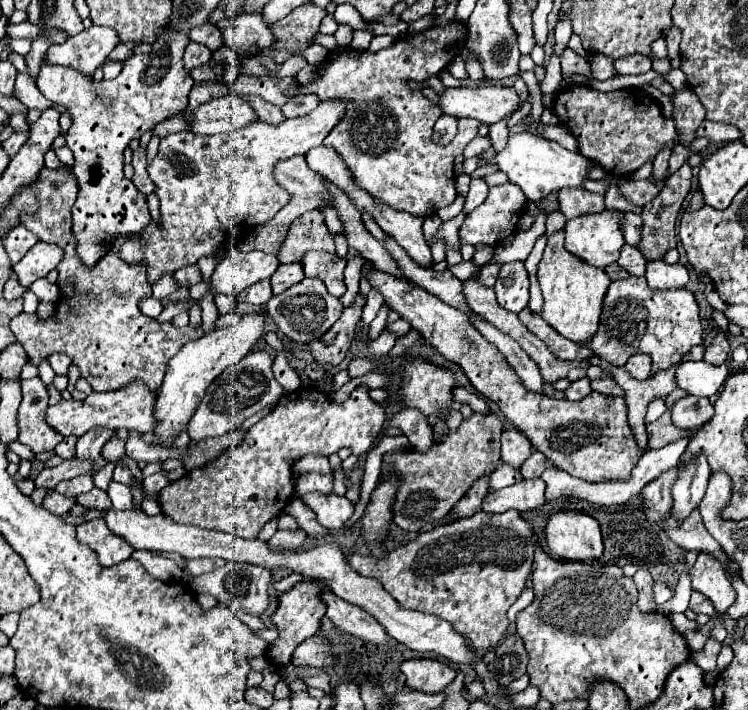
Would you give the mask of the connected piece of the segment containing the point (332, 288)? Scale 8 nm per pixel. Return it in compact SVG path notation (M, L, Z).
M314 250L310 254L304 254L300 262L304 266L304 274L308 278L320 278L332 296L340 298L346 292L346 284L344 284L346 260L344 258Z

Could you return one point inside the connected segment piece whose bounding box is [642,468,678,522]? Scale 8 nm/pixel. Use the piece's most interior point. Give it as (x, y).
(658, 500)

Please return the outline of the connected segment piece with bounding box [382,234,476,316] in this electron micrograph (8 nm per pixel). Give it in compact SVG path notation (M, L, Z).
M386 234L386 238L382 240L382 246L388 250L388 254L392 256L392 260L398 264L400 272L412 280L414 284L422 286L424 290L428 290L430 294L438 296L442 302L466 312L468 316L476 314L470 304L466 302L466 296L462 292L462 280L458 280L450 270L444 270L444 272L436 272L432 268L422 268L418 266L404 250L402 246Z

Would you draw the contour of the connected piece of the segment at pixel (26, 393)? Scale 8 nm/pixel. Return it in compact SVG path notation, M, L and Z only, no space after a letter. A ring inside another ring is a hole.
M40 378L20 382L22 386L22 404L18 410L18 440L32 448L34 454L54 450L58 442L62 442L62 434L58 434L46 422L48 408L48 390Z

